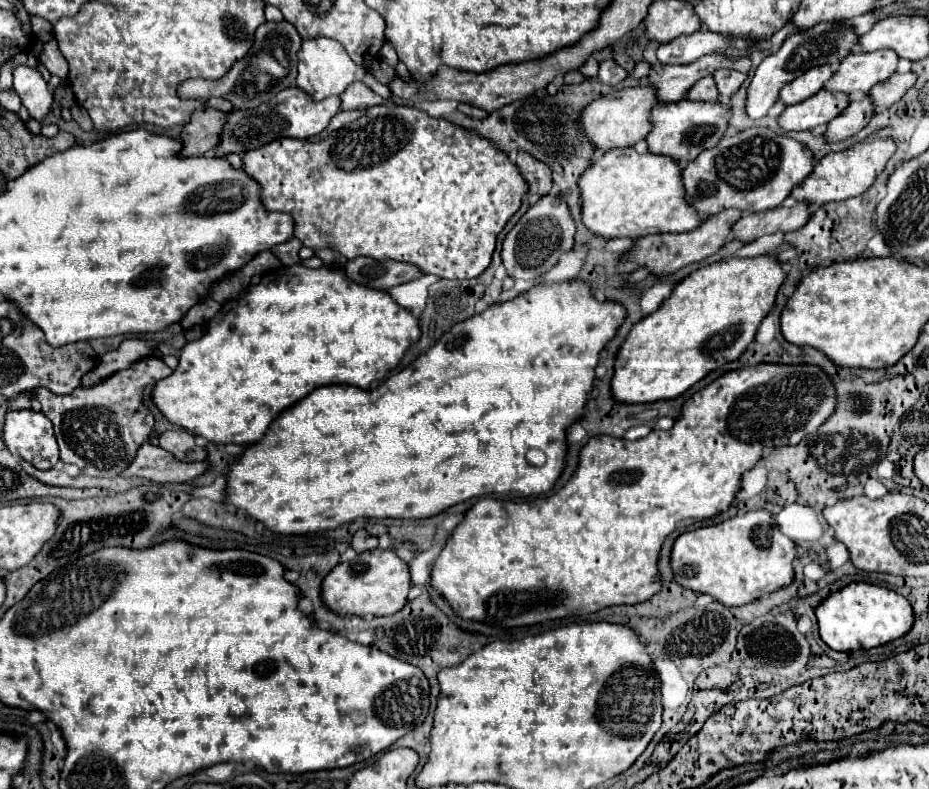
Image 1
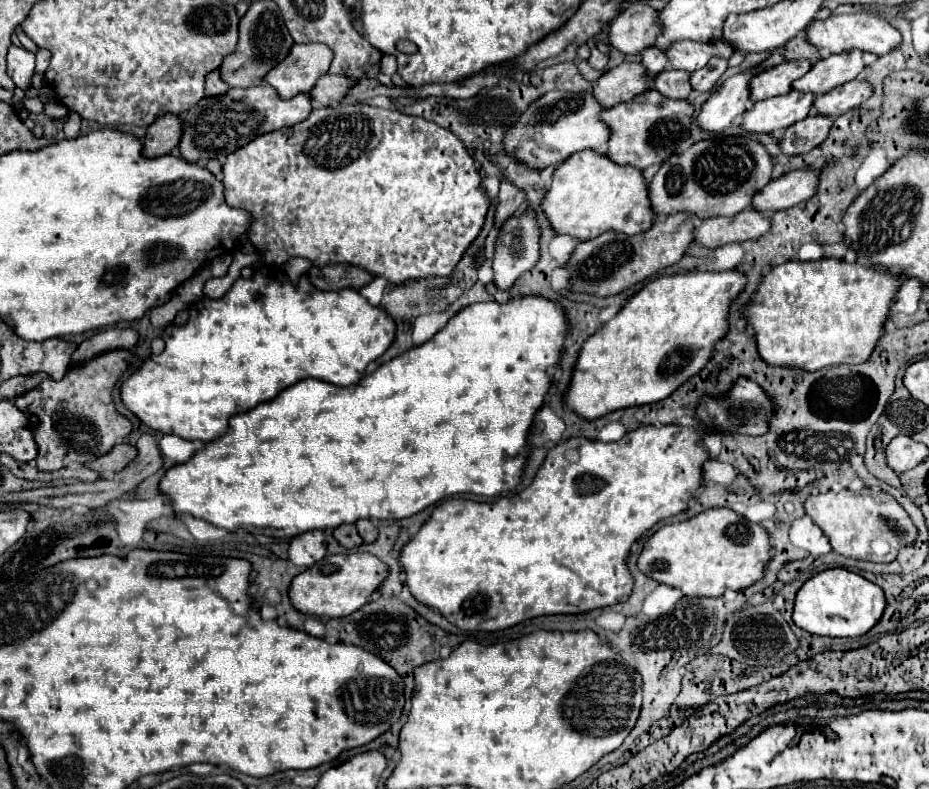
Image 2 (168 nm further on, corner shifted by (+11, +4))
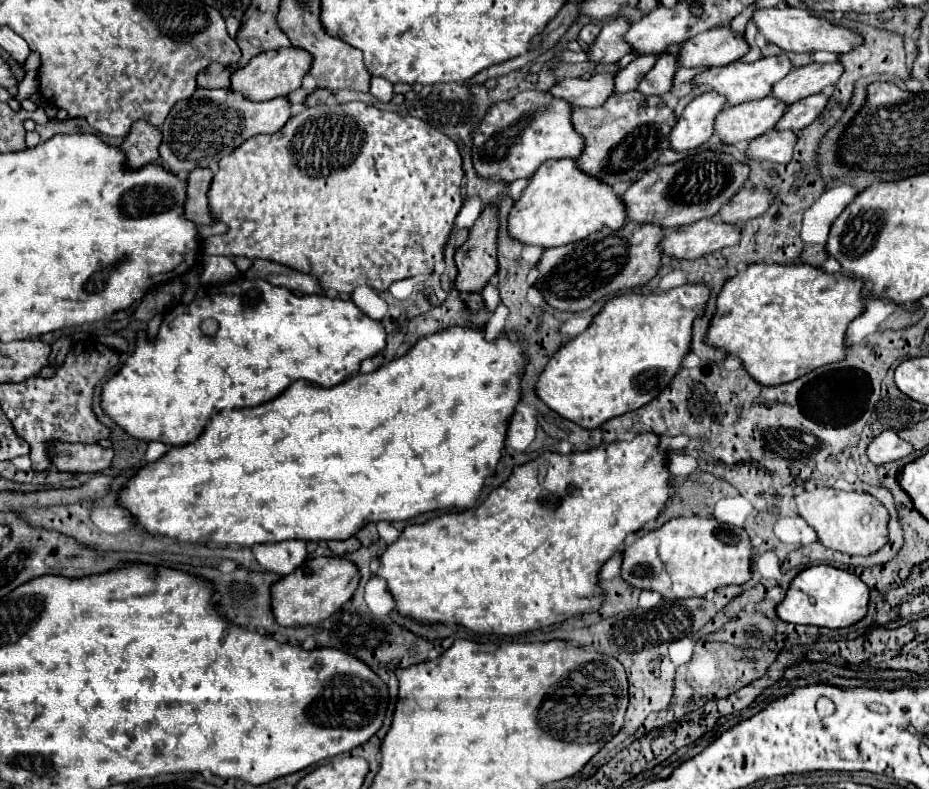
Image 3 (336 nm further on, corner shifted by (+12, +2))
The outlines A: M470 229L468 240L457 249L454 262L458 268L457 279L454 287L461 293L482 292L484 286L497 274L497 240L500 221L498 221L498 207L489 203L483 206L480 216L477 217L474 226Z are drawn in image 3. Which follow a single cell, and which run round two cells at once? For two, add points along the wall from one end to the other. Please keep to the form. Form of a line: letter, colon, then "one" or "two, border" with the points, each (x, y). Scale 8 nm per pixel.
A: one

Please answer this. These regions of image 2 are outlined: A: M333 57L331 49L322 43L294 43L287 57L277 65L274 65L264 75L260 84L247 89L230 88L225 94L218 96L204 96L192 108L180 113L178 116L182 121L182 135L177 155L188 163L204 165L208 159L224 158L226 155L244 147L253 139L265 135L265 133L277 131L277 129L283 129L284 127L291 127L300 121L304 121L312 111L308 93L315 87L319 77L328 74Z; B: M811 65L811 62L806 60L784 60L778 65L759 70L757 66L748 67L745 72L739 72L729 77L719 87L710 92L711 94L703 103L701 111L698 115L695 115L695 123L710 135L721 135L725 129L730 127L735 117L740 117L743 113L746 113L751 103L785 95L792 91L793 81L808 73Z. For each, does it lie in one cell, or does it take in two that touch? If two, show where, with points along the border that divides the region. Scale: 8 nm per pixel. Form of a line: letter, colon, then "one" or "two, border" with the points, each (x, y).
A: two, border (262, 82), (265, 81), (284, 99), (301, 92), (307, 94)
B: two, border (757, 69), (748, 80), (748, 98), (751, 102)

